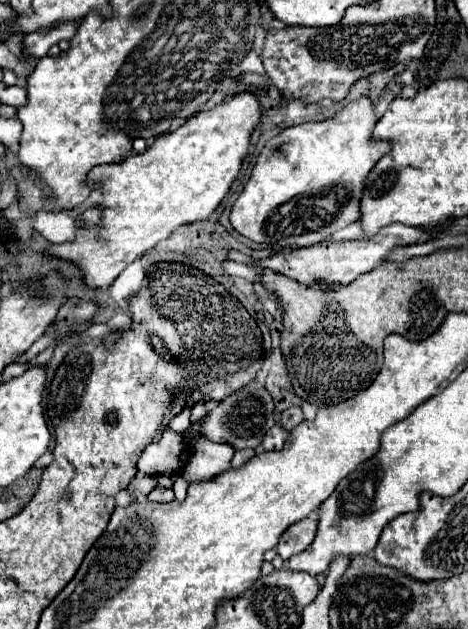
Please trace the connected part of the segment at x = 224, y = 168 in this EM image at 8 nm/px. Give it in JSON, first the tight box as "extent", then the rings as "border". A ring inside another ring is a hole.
{"extent":[50,93,264,287],"border":[[[236,93],[214,105],[212,109],[188,117],[186,123],[176,131],[168,131],[156,137],[152,147],[148,147],[144,153],[130,155],[122,163],[96,167],[90,173],[90,179],[100,181],[100,189],[104,191],[104,197],[98,201],[102,205],[102,221],[98,223],[98,227],[80,227],[74,243],[52,245],[50,255],[76,263],[82,269],[86,283],[92,287],[112,285],[114,279],[124,271],[124,267],[130,265],[140,253],[152,249],[158,241],[168,239],[170,233],[176,231],[180,225],[208,219],[216,211],[220,201],[230,191],[232,181],[240,173],[242,161],[250,147],[250,135],[260,123],[262,115],[264,109],[260,107],[260,101],[254,93]]]}

